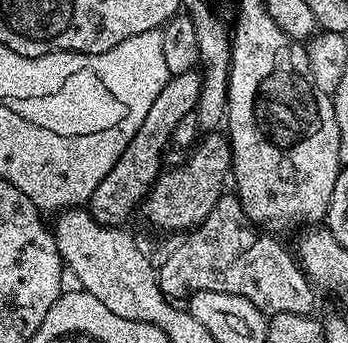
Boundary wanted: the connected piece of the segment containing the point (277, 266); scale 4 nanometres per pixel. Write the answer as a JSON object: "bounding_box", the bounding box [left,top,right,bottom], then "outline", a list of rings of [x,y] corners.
{"bounding_box":[157,195,315,318],"outline":[[[224,195],[223,199],[217,202],[217,206],[213,206],[213,210],[209,214],[209,218],[205,218],[203,223],[197,228],[192,228],[182,237],[183,240],[167,257],[163,260],[163,265],[160,263],[157,268],[157,275],[159,278],[159,288],[165,295],[167,295],[172,301],[179,302],[182,298],[190,298],[194,292],[220,292],[221,294],[237,294],[241,298],[245,298],[249,302],[253,302],[253,306],[257,306],[257,310],[261,310],[264,316],[270,318],[273,314],[301,314],[302,316],[308,315],[312,311],[311,307],[315,304],[315,292],[311,280],[306,272],[300,267],[298,259],[294,255],[291,256],[274,240],[272,233],[267,230],[260,231],[256,225],[252,224],[248,220],[245,210],[239,205],[238,199],[234,195]]]}

